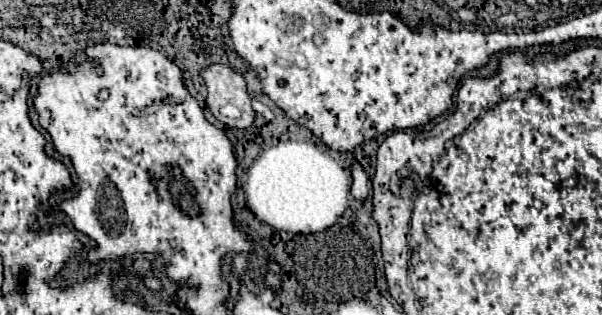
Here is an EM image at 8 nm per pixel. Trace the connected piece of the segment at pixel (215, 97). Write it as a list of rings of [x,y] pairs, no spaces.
[[[213,64],[203,70],[207,84],[207,106],[213,116],[231,128],[249,128],[255,120],[251,98],[241,74],[229,66]]]

